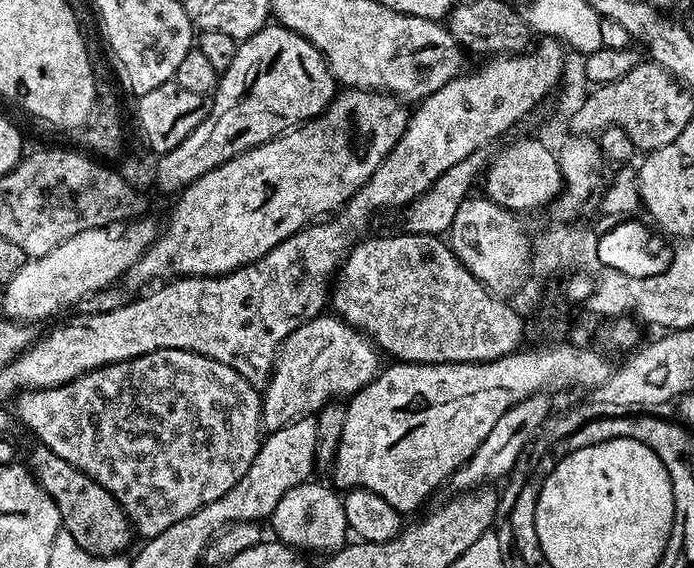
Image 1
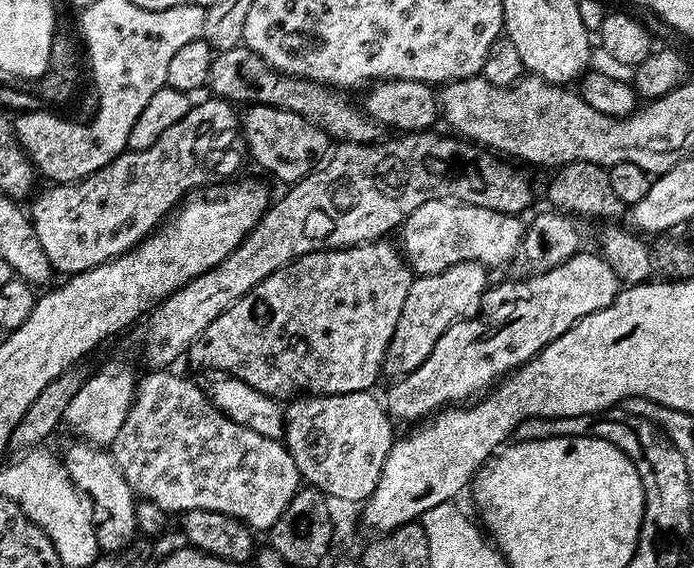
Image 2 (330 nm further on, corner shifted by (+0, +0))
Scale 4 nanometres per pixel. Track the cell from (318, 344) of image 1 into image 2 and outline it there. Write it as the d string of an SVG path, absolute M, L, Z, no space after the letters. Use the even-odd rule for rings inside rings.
M463 260L458 266L450 266L433 276L416 276L410 286L410 294L406 294L402 318L398 318L398 326L394 326L394 338L390 338L390 346L384 355L383 375L399 378L418 370L418 366L430 358L434 342L438 342L438 338L442 338L450 326L459 320L468 320L480 311L484 293L490 287L488 276L489 269L472 260Z

